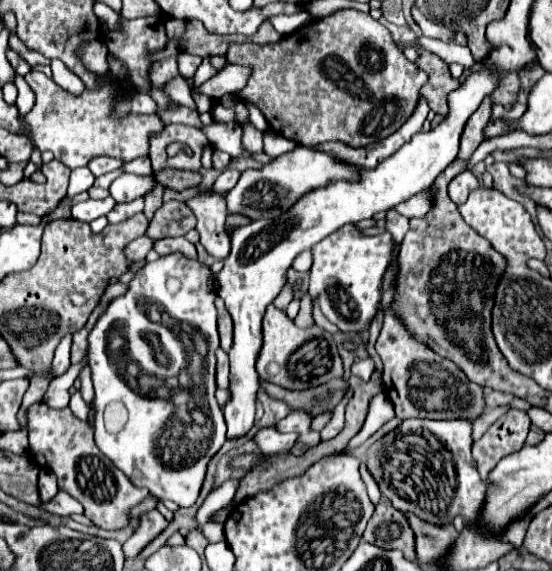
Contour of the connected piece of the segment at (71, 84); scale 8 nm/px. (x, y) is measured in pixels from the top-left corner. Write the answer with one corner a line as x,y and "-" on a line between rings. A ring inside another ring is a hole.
58,58
50,60
50,68
52,68
54,82
60,84
62,88
66,88
66,90
70,90
74,94
78,94
78,92
84,90
84,82
76,74
72,74
72,72
60,72
60,60

